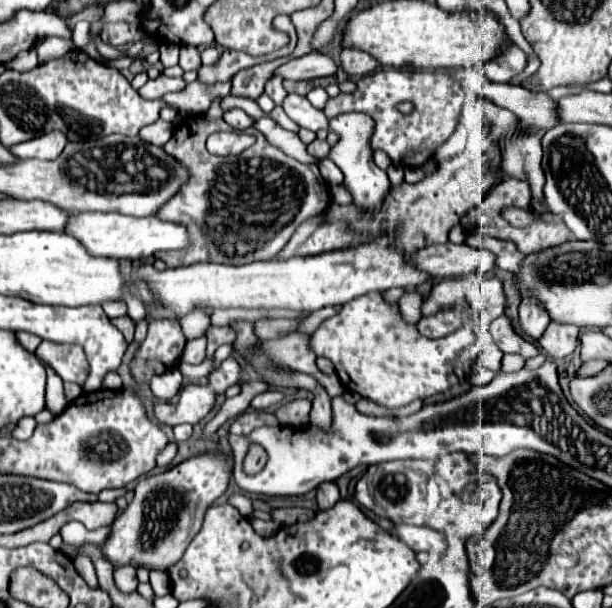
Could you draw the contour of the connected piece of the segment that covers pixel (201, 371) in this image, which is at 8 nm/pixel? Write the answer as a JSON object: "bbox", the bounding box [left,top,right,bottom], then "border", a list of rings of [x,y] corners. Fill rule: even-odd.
{"bbox":[179,359,213,381],"border":[[[205,359],[201,365],[185,365],[185,363],[181,363],[179,365],[179,371],[181,371],[181,375],[185,379],[197,381],[197,379],[205,379],[211,373],[211,367],[213,367],[213,361],[211,359]]]}

